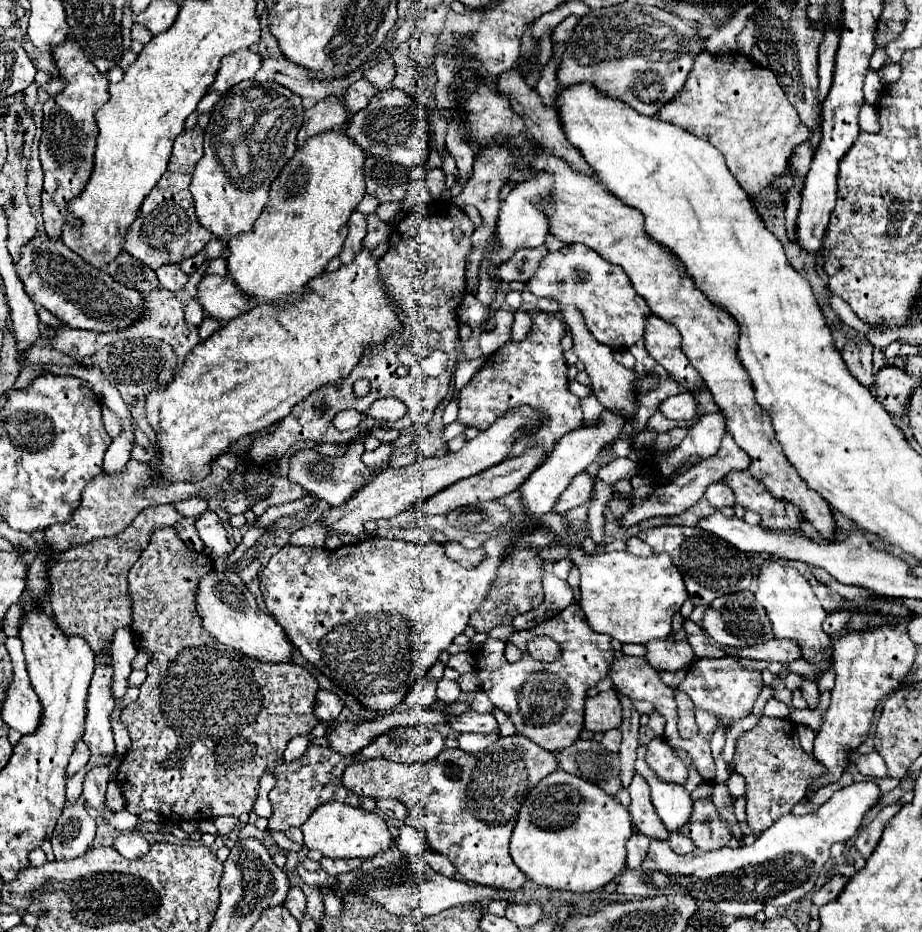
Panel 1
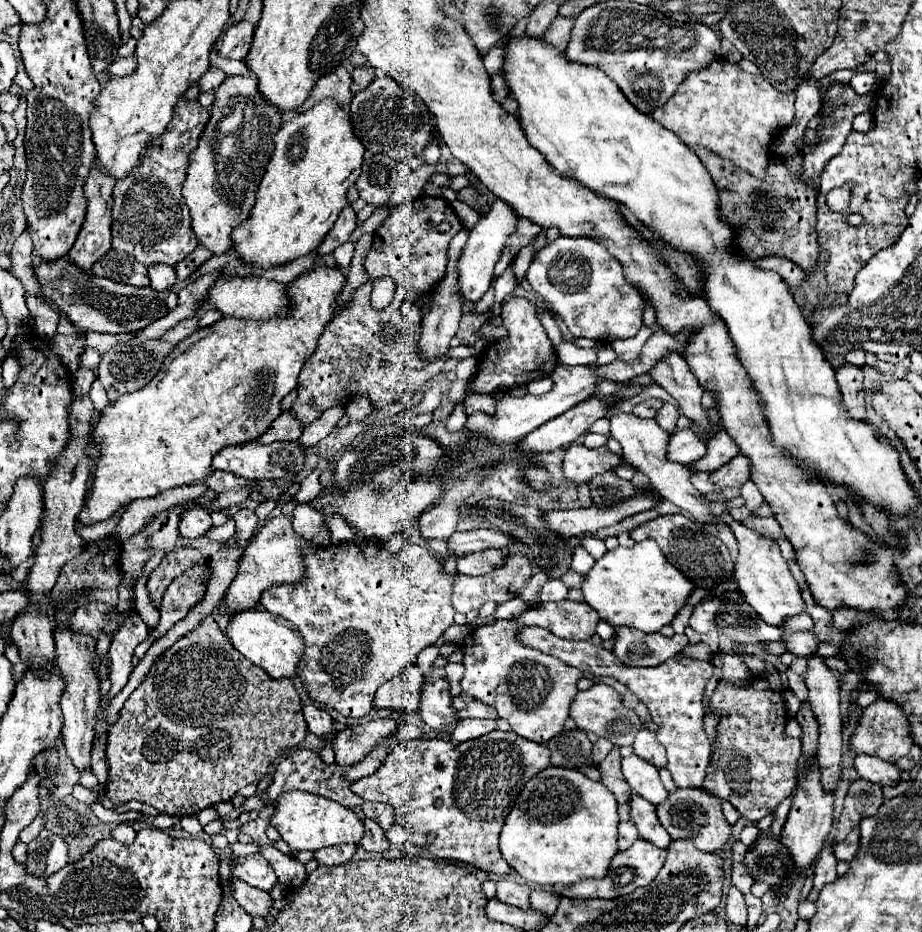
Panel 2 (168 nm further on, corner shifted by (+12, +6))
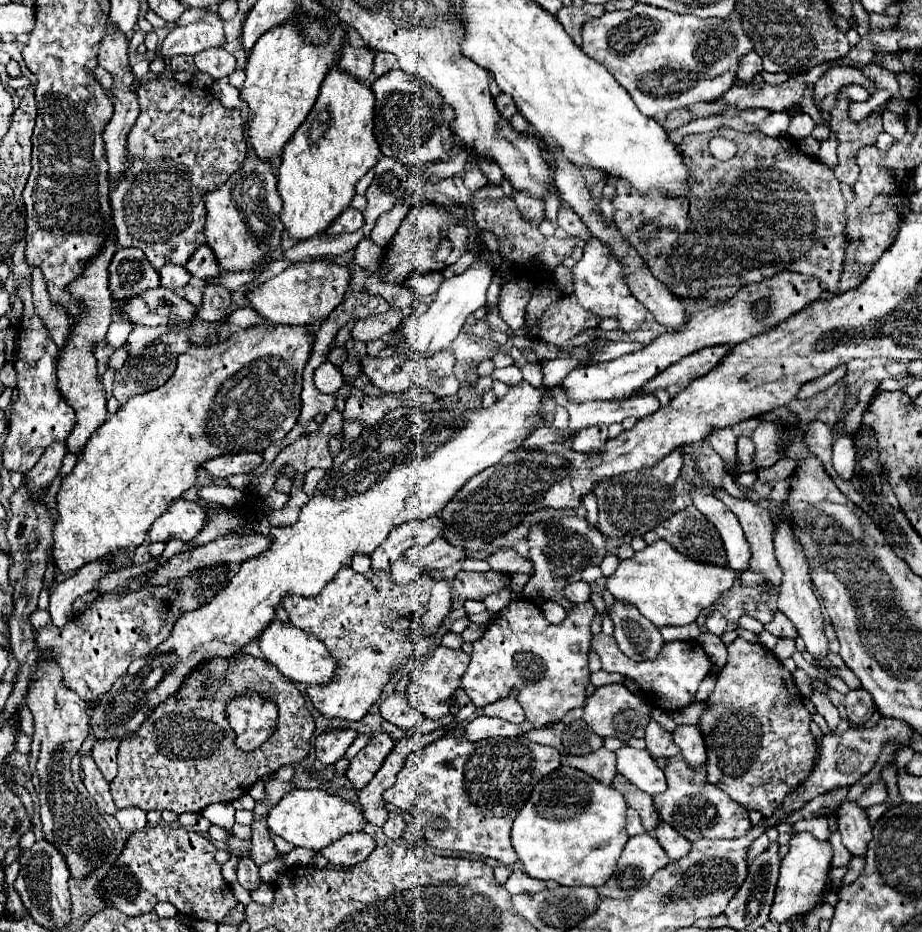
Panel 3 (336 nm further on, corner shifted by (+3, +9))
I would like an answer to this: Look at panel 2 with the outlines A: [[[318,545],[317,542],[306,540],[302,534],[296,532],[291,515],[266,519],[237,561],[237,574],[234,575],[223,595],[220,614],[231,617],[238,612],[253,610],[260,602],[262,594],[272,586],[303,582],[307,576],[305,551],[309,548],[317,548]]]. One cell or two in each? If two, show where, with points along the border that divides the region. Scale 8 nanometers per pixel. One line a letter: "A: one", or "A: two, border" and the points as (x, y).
A: one

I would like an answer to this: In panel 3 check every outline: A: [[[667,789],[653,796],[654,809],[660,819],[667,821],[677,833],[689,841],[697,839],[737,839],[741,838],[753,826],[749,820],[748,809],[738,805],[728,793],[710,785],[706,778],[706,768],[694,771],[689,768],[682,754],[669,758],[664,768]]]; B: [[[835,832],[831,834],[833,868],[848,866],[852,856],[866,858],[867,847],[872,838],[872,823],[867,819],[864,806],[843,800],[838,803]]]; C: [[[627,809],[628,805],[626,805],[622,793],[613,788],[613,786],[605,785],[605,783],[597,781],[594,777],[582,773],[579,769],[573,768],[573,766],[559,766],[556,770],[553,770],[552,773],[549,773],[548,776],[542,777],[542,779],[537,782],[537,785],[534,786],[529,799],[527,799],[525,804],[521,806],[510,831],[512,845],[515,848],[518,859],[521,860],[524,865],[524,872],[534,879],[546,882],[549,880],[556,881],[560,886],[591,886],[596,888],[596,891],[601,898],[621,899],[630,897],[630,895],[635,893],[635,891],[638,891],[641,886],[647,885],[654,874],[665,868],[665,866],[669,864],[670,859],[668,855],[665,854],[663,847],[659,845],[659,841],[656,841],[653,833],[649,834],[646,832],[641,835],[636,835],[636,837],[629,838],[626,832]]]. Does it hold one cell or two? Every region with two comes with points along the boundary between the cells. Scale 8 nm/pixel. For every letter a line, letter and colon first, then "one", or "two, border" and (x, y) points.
A: one
B: two, border (835, 831), (840, 834), (842, 844), (852, 855)
C: two, border (630, 838), (624, 844), (610, 876), (596, 888)

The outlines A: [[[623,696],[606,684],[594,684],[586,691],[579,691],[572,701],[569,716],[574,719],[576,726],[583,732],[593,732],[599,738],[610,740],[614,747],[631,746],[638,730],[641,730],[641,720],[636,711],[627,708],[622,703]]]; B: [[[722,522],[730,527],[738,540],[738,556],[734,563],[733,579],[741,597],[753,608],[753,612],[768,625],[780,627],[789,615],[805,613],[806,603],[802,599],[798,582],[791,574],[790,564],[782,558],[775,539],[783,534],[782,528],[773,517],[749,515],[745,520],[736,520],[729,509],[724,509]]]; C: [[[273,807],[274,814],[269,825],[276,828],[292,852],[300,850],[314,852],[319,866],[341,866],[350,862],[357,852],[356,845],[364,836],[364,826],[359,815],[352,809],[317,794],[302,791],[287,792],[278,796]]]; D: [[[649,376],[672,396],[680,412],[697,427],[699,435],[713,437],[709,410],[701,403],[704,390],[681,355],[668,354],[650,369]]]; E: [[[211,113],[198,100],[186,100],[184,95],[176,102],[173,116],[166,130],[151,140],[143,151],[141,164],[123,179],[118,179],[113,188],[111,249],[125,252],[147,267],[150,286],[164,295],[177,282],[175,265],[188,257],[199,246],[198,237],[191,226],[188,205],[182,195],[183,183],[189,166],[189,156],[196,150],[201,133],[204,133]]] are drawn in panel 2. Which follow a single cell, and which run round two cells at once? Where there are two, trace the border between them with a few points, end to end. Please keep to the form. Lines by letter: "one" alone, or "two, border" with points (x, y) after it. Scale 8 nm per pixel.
A: one
B: two, border (743, 520), (750, 528), (774, 540)
C: two, border (355, 845), (353, 843), (337, 843), (321, 847), (314, 852)
D: one
E: two, border (146, 266), (152, 263), (163, 263), (174, 267)

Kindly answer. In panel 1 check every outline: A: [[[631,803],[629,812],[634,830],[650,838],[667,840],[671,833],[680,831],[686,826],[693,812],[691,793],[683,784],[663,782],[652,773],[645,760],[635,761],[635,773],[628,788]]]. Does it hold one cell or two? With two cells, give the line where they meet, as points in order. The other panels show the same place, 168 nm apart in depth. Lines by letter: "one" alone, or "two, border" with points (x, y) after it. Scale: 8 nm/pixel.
A: two, border (635, 773), (639, 774), (647, 782), (655, 813), (670, 833)

